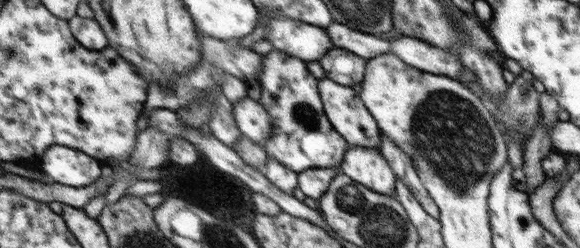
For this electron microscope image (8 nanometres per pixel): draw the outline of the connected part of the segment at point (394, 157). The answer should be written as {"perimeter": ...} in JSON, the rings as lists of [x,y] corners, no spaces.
{"perimeter":[[[381,133],[381,141],[379,142],[381,143],[380,153],[389,163],[395,177],[398,178],[398,180],[402,180],[402,182],[406,184],[406,187],[410,189],[416,201],[418,201],[431,216],[434,216],[438,220],[440,217],[439,207],[420,182],[412,159],[393,141],[390,141],[390,139],[385,136],[385,133]]]}

